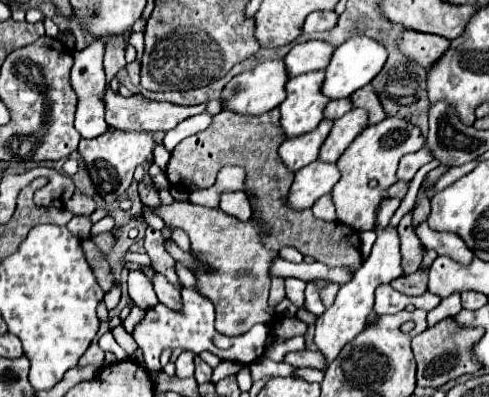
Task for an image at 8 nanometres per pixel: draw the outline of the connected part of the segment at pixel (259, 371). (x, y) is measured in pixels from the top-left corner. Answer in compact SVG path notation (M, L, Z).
M261 357L259 361L253 361L249 365L251 369L251 379L253 381L259 381L263 377L287 377L293 373L293 367L287 365L287 363L275 363L267 357Z

